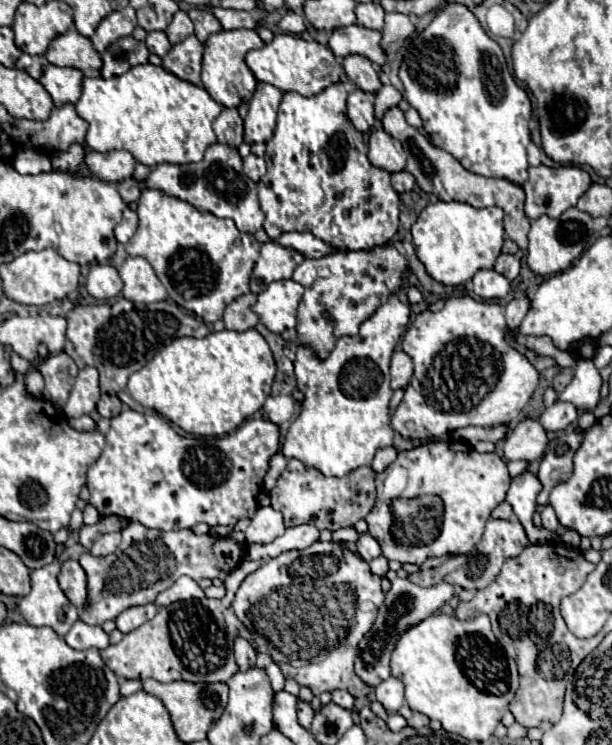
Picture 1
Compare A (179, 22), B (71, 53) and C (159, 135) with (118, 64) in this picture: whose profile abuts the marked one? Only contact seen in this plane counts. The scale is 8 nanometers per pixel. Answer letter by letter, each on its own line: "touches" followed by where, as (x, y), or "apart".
A: apart
B: touches (101, 63)
C: touches (121, 73)

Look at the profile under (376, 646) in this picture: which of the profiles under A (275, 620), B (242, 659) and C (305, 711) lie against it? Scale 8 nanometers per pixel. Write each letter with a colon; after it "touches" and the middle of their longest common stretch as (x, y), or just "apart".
A: touches (358, 644)
B: apart
C: apart

